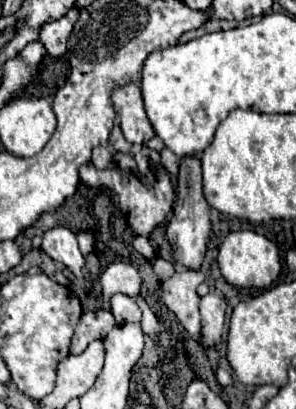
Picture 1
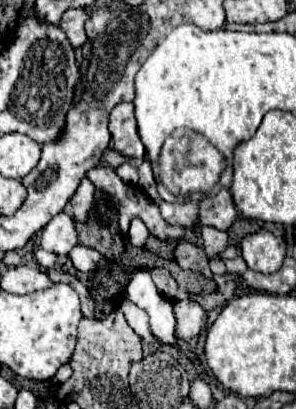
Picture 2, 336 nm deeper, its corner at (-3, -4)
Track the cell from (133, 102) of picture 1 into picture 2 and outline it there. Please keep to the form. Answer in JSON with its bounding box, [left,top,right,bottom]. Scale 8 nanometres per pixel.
[109,102,145,160]

